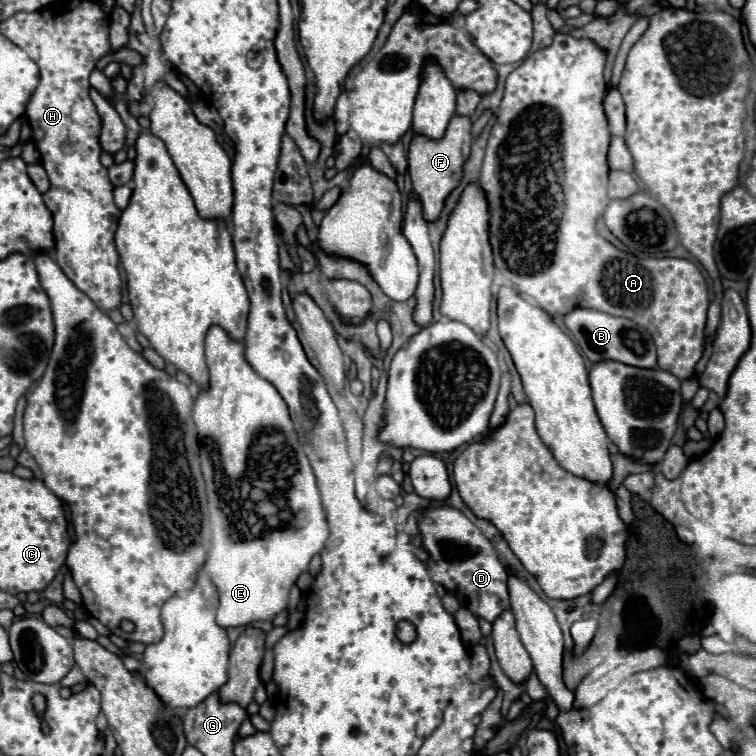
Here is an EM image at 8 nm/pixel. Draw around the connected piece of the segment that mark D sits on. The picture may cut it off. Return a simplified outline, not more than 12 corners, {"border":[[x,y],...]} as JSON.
{"border":[[458,509],[420,511],[432,581],[490,623],[508,573]]}

